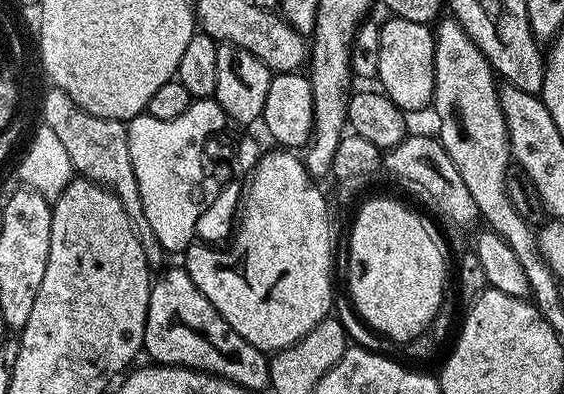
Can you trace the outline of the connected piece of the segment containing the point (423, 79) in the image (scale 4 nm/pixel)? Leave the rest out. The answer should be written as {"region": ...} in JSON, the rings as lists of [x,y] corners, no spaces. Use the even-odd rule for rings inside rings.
{"region":[[[389,16],[387,20],[380,25],[382,48],[378,58],[378,85],[405,114],[413,115],[419,109],[427,110],[432,103],[436,34],[427,25],[410,23],[410,19]]]}

